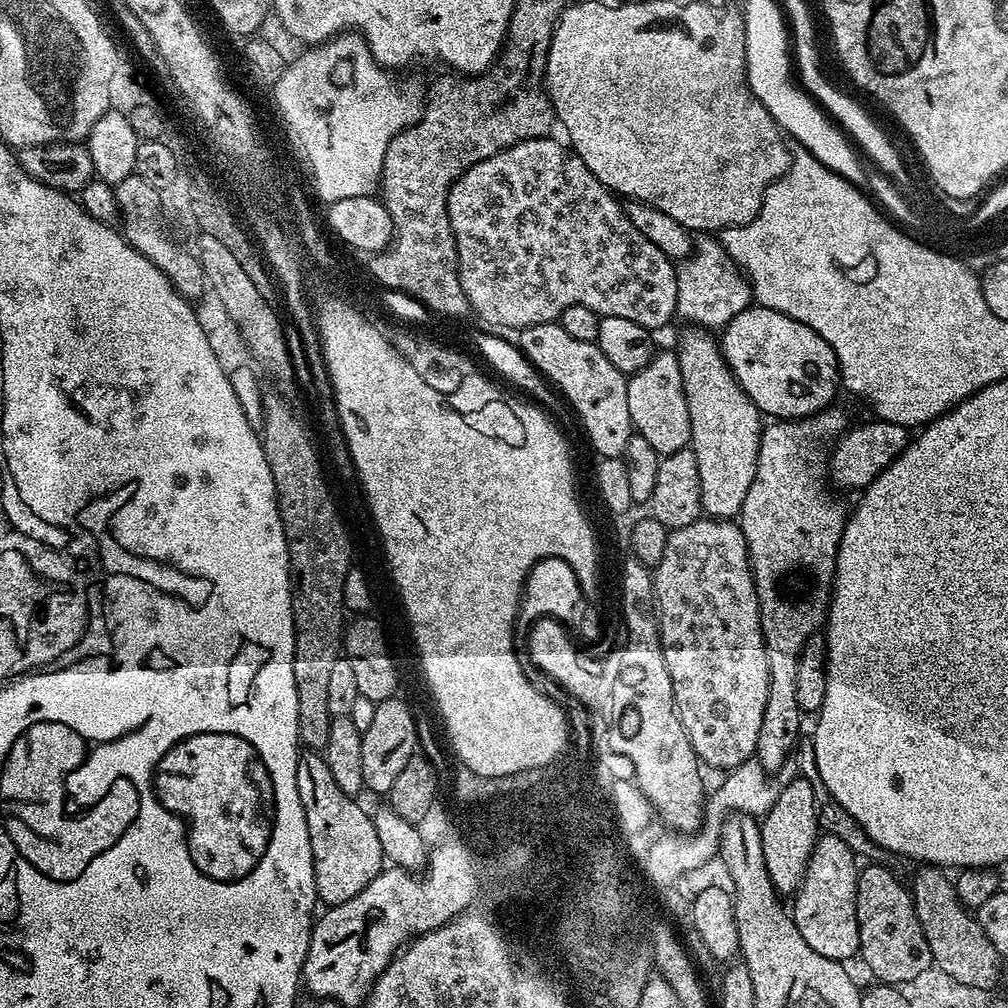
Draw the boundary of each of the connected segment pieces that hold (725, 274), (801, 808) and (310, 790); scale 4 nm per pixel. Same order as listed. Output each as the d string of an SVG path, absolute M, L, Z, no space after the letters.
M700 238L689 253L676 264L678 302L676 311L689 325L709 330L723 330L742 310L753 303L752 287L736 263L726 254L719 239Z
M792 780L788 785L783 785L774 806L770 806L768 815L759 821L759 825L768 881L777 893L795 893L822 828L818 808L816 812L816 794L811 784L806 780Z
M301 751L296 777L298 798L302 802L310 834L319 903L331 906L350 902L354 894L366 890L368 883L386 864L382 842L378 842L378 830L374 830L369 809L364 809L359 799L346 795L340 789L338 782L334 782L334 774L330 774L330 766L319 751Z

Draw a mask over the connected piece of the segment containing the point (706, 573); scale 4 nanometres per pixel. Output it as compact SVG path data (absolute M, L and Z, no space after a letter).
M701 518L690 522L690 526L671 529L668 533L666 551L662 562L658 562L652 572L652 585L656 595L656 617L660 627L660 641L664 647L666 670L670 670L670 682L674 690L676 713L680 715L686 738L696 752L701 765L731 770L753 759L758 746L758 730L762 730L762 713L766 711L766 694L770 692L770 662L766 662L766 646L760 621L760 603L756 587L752 581L752 567L748 557L748 543L742 534L739 523L732 518Z

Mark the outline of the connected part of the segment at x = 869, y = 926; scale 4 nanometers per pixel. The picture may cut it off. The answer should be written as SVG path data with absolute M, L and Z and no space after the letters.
M868 862L859 869L857 878L857 922L860 935L858 956L864 959L873 977L879 983L899 986L910 982L910 978L918 978L922 970L933 967L930 946L926 946L926 934L922 934L922 922L918 922L918 914L914 910L911 891L900 885L900 880L880 862Z

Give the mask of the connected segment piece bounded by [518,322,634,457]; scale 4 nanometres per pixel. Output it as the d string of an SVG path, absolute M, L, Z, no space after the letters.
M559 322L521 328L518 336L520 336L519 348L528 356L533 366L540 371L549 384L561 388L563 392L568 392L573 403L576 403L581 421L588 425L589 435L586 440L587 443L592 443L592 448L596 451L595 455L597 457L623 457L626 446L634 434L630 410L626 406L628 376L620 372L618 366L610 363L610 358L606 358L606 354L602 354L602 350L597 344L578 342L578 338L573 338L571 334L566 334L566 330L562 330Z

